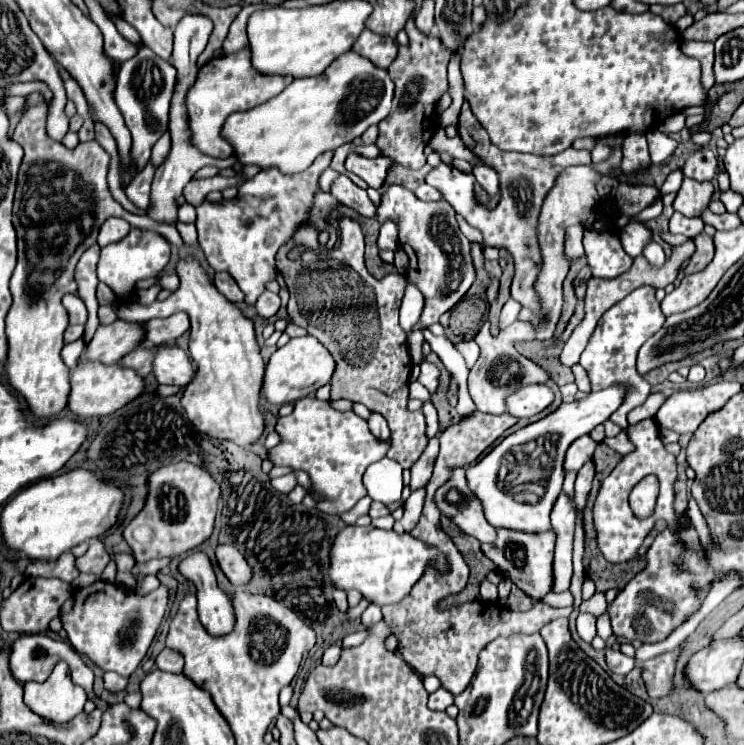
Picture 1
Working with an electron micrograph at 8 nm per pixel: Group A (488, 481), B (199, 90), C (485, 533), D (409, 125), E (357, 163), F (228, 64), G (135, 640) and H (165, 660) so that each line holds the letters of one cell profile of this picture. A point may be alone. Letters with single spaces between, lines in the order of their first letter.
A
B F
C
D
E
G
H

